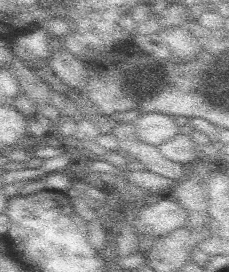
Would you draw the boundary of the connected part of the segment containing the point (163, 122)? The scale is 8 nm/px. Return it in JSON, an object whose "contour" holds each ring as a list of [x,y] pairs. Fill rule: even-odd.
{"contour":[[[140,113],[134,121],[136,136],[144,143],[162,145],[179,135],[183,128],[175,121],[175,117],[164,113]]]}

